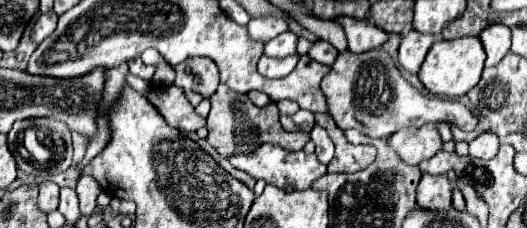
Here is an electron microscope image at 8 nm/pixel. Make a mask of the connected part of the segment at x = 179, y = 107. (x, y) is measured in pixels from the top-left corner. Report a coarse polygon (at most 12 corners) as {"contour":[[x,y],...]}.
{"contour":[[153,86],[149,102],[167,124],[195,132],[206,119],[193,112],[183,90]]}

